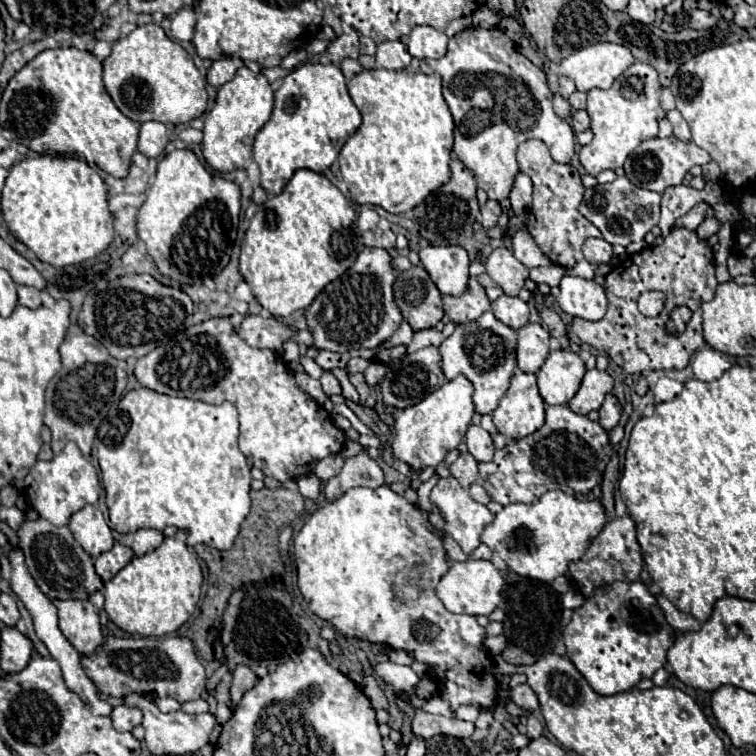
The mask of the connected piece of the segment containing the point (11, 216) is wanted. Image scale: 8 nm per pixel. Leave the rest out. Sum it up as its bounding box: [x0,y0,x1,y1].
[1,153,113,267]

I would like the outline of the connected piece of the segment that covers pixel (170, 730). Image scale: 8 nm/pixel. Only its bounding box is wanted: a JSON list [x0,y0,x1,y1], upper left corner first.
[123,693,215,755]

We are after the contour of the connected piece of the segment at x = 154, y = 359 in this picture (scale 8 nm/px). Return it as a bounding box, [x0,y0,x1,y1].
[133,317,345,483]

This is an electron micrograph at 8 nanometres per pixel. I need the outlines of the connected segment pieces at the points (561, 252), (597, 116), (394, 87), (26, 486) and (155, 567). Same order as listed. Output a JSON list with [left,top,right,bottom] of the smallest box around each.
[[517,139,601,269],[579,63,665,175],[339,69,453,213],[19,441,99,525],[105,531,203,637]]

